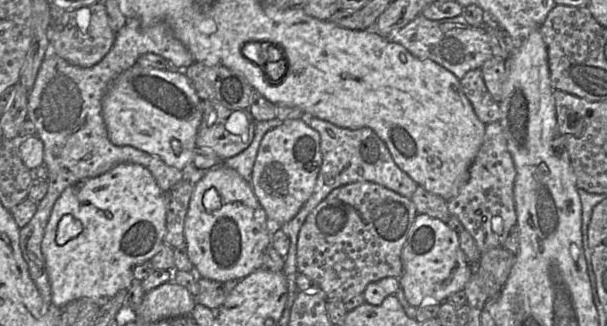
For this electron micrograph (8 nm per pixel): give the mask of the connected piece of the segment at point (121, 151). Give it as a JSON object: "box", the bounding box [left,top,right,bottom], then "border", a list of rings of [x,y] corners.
{"box":[20,18,204,306],"border":[[[131,18],[116,34],[110,51],[92,67],[72,65],[50,52],[44,58],[34,86],[29,92],[27,119],[34,124],[36,136],[44,145],[43,164],[48,168],[48,190],[37,204],[32,219],[20,229],[20,249],[30,277],[46,306],[53,304],[41,242],[53,206],[67,187],[97,177],[123,163],[139,164],[148,169],[163,192],[167,192],[184,178],[195,183],[204,173],[193,166],[188,170],[178,170],[166,165],[157,156],[131,146],[116,146],[109,140],[102,114],[103,98],[116,77],[134,66],[138,58],[146,53],[163,57],[176,70],[185,70],[194,62],[192,54],[176,39],[166,23],[160,21],[144,26],[138,18]]]}

